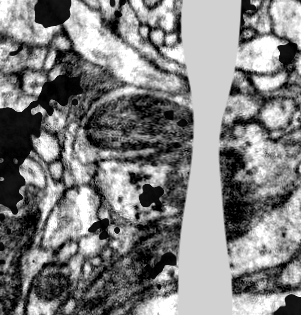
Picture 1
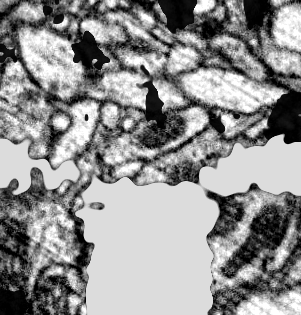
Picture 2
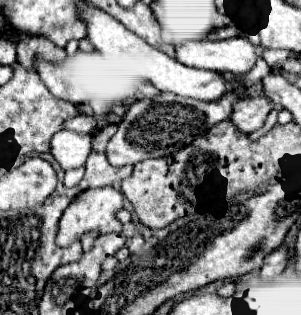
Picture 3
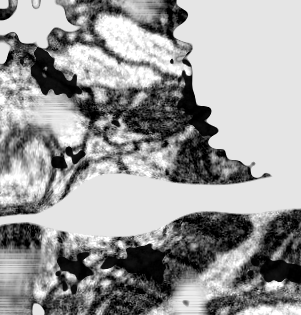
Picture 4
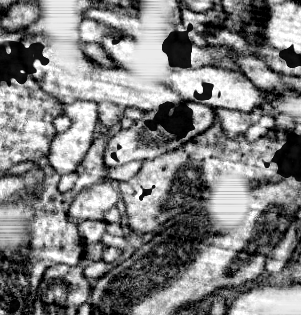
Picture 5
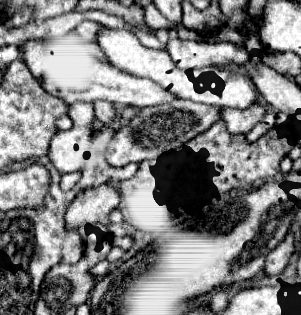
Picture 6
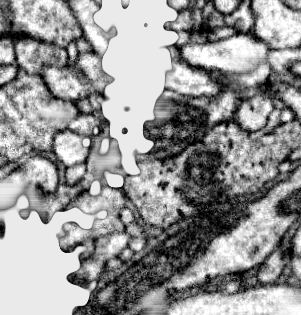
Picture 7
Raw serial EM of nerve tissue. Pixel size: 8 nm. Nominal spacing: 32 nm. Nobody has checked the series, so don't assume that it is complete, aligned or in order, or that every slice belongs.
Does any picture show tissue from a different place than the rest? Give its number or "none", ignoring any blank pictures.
none

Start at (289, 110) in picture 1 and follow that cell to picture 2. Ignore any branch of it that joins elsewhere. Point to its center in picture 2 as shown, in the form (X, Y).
(231, 125)

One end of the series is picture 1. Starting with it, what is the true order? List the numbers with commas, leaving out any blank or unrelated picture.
1, 7, 3, 4, 6, 5, 2

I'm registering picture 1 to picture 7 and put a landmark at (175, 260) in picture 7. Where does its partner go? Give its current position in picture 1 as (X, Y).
(150, 258)

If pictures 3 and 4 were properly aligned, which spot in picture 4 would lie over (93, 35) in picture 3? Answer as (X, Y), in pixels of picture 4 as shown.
(93, 25)

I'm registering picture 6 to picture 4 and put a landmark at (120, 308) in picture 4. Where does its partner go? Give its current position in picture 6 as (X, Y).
(120, 292)

